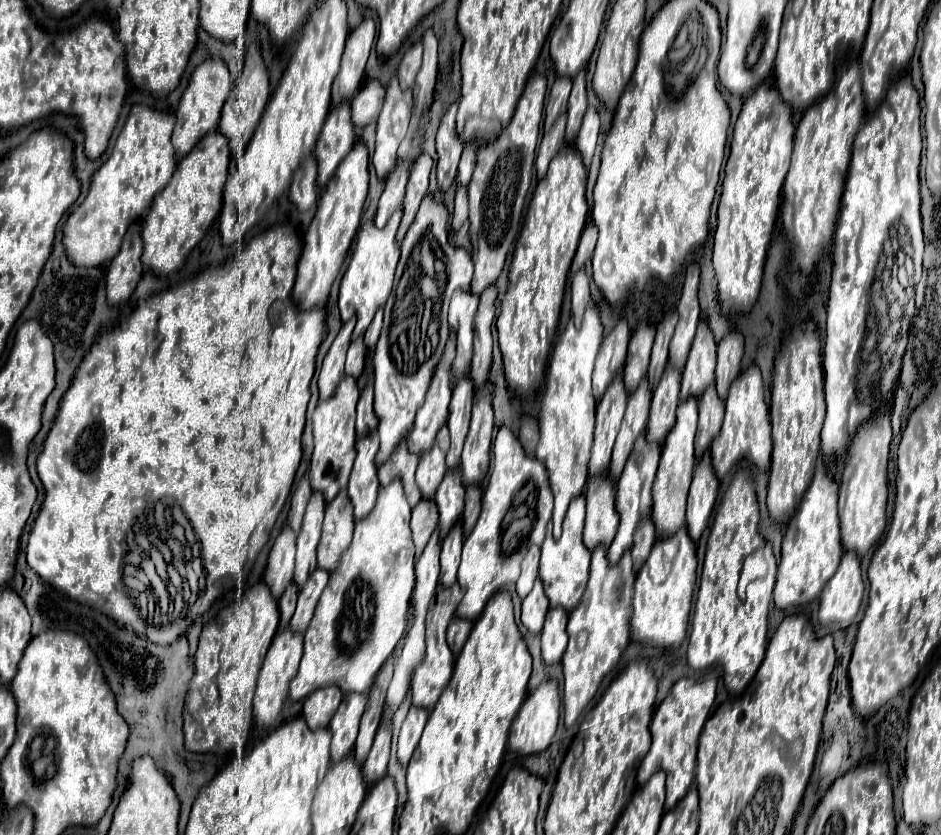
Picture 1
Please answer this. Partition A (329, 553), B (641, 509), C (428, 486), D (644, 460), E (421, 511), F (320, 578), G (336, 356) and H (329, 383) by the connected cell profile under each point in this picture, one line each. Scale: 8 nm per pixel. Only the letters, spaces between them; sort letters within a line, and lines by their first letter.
A
B D
C
E
F
G H

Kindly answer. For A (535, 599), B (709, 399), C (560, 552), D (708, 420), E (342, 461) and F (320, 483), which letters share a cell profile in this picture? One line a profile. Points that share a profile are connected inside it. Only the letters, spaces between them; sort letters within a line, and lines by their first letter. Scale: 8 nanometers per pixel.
A
B D
C
E F

